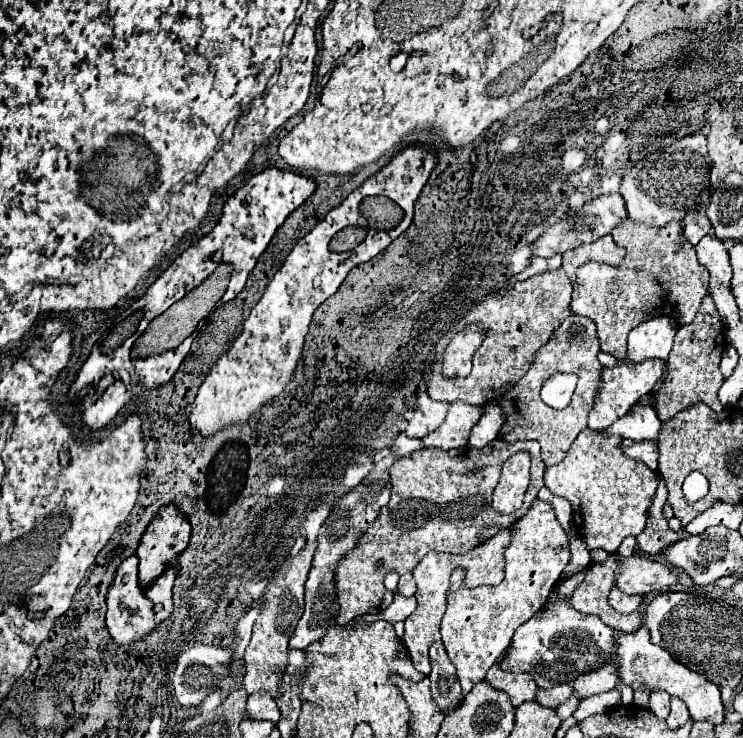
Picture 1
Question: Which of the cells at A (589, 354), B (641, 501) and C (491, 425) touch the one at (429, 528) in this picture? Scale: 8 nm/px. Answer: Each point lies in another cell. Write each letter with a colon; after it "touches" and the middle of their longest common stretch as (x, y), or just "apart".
A: touches (526, 438)
B: touches (543, 476)
C: touches (482, 447)

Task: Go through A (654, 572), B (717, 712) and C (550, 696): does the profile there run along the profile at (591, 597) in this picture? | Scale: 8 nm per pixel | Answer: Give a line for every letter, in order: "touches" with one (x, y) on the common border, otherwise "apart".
A: touches (615, 568)
B: touches (603, 621)
C: apart

